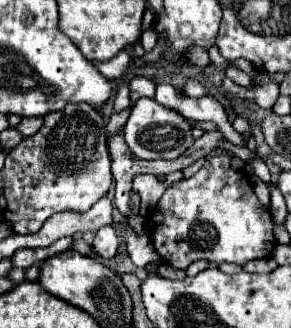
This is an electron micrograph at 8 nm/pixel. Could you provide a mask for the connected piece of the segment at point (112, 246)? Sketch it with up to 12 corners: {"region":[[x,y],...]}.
{"region":[[113,226],[97,230],[91,246],[99,256],[113,258],[119,248]]}

